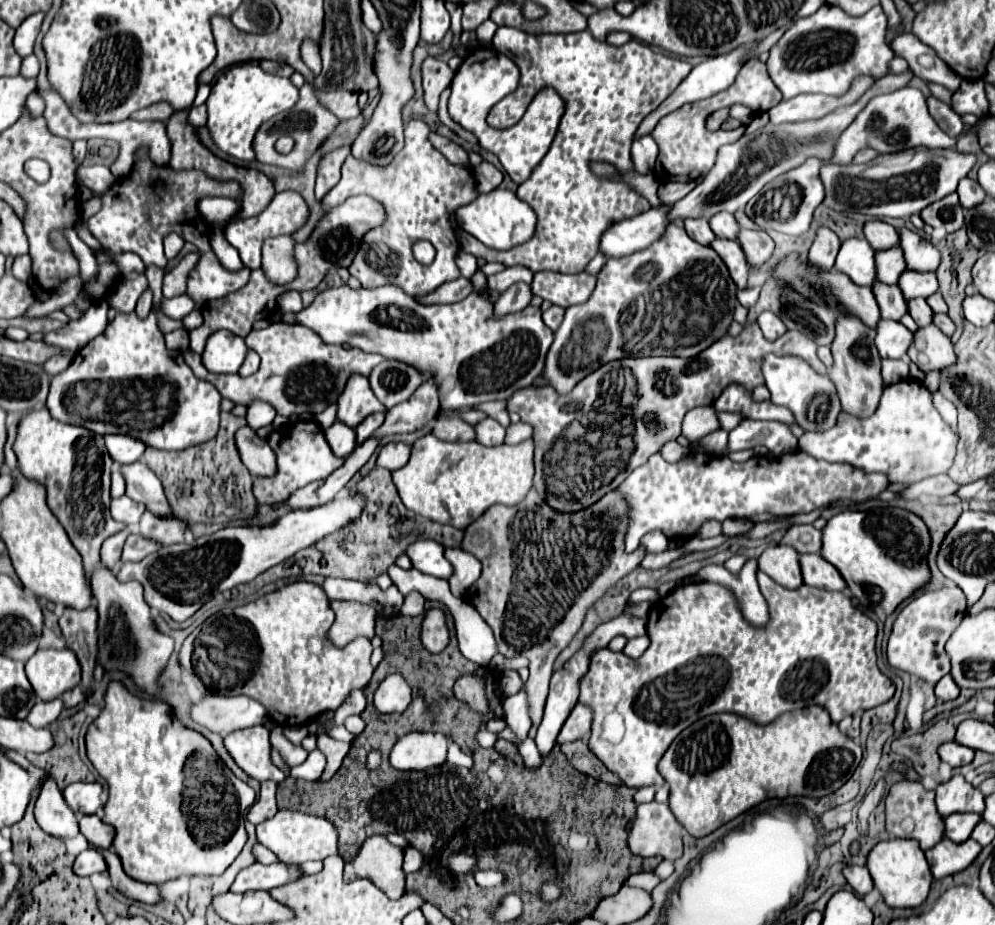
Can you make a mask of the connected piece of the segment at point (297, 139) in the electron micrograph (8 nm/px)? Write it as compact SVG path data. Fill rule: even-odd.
M302 85L298 103L292 109L288 109L284 113L278 113L270 121L262 123L262 129L258 129L258 133L254 135L254 145L252 147L254 147L256 159L260 163L270 163L270 165L278 165L278 167L288 169L288 171L298 171L308 161L308 157L318 149L318 145L334 131L338 123L339 120L336 116L326 108L320 107L320 103L314 95L314 87L312 85ZM282 135L290 135L294 139L294 149L288 155L280 155L280 153L274 151L274 143Z

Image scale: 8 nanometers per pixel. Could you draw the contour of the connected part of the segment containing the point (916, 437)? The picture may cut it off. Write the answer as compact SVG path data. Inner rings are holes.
M904 379L884 389L872 417L858 419L840 413L834 429L828 429L826 433L804 433L798 447L830 463L848 463L868 473L886 473L892 483L916 483L950 469L956 441L958 437L942 421L926 385L922 381Z

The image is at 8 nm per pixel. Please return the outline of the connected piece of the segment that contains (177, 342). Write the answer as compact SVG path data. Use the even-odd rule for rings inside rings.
M168 333L166 335L166 347L172 351L186 351L188 349L186 333Z

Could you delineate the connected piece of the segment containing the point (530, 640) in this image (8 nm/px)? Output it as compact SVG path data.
M532 487L518 505L494 505L466 527L460 549L472 553L482 563L480 579L468 590L472 596L470 604L494 631L500 655L516 657L522 649L528 649L526 657L530 660L530 677L524 683L532 705L530 717L526 693L522 689L518 695L502 701L506 723L502 719L492 719L488 731L500 733L508 725L516 735L516 743L522 743L530 727L538 727L543 717L554 659L580 629L586 609L616 581L636 569L646 555L642 545L634 553L624 551L628 511L628 501L618 493L618 489L606 493L586 509L558 513Z

